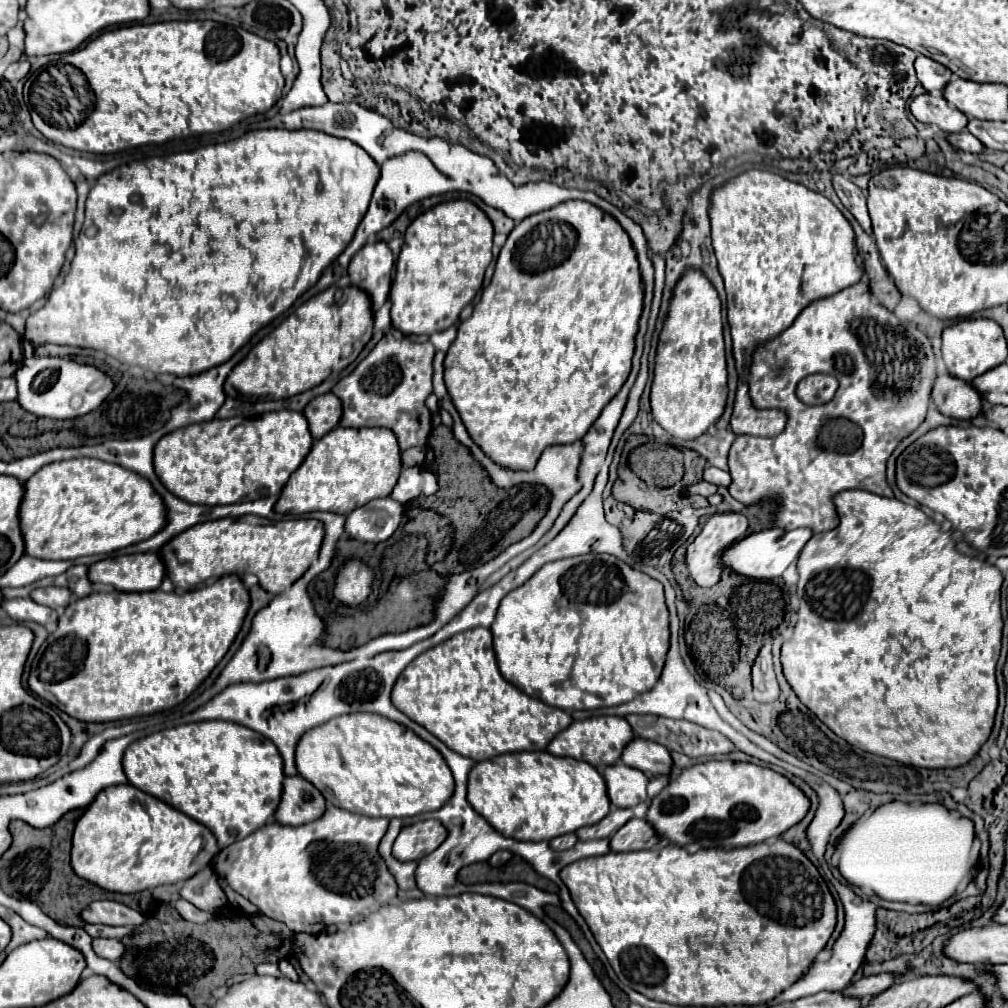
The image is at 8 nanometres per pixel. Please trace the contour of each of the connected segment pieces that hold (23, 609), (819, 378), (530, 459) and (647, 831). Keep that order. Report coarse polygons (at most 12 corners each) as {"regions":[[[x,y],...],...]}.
{"regions":[[[32,598],[4,600],[16,622],[58,624],[58,614]],[[812,374],[799,382],[796,395],[804,404],[826,404],[838,380]],[[590,202],[508,234],[444,360],[470,438],[532,470],[632,366],[642,278]],[[632,818],[610,838],[612,852],[648,850],[654,828]]]}

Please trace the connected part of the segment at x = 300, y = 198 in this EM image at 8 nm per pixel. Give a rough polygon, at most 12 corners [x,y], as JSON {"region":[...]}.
{"region":[[256,130],[102,174],[24,338],[226,362],[380,166]]}

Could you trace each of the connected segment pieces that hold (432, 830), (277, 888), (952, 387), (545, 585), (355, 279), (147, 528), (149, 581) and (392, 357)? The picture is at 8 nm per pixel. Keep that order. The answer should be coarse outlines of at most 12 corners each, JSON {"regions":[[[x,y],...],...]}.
{"regions":[[[438,820],[400,830],[392,854],[400,862],[436,850],[446,828]],[[328,804],[268,822],[212,870],[318,934],[396,898],[386,818]],[[938,374],[930,396],[950,418],[982,414],[980,394],[950,374]],[[610,554],[502,598],[502,676],[566,712],[662,674],[662,584]],[[366,244],[348,266],[350,284],[370,296],[374,312],[388,298],[394,256]],[[96,458],[24,482],[28,556],[74,560],[154,536],[146,478]],[[158,552],[112,556],[88,568],[92,584],[156,590],[166,576]],[[386,334],[332,388],[340,424],[430,434],[436,348]]]}

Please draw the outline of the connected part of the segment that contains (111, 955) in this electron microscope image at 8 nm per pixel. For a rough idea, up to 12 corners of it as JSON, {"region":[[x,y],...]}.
{"region":[[94,938],[92,946],[100,958],[120,960],[124,946],[118,940]]}

